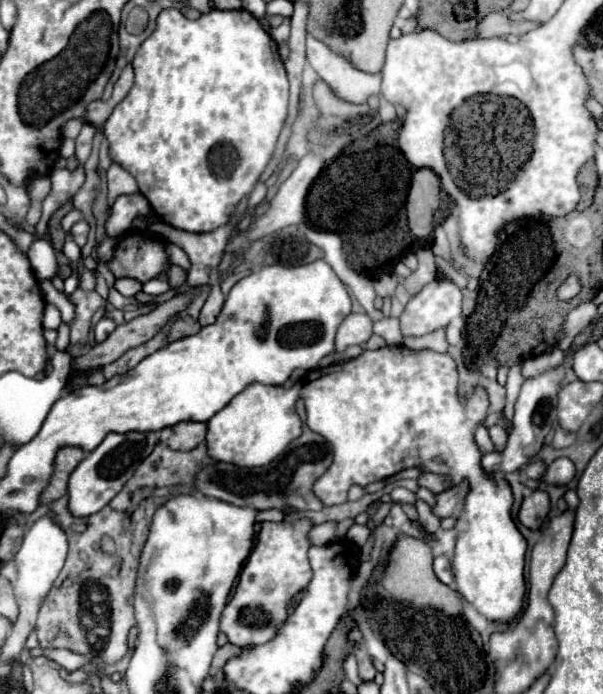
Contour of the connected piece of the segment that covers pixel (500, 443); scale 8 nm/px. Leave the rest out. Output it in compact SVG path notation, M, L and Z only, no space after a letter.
M499 425L491 427L491 429L489 429L489 435L491 435L493 443L495 443L495 449L501 451L501 449L505 447L505 441L507 441L507 433L503 431L503 427L499 427Z

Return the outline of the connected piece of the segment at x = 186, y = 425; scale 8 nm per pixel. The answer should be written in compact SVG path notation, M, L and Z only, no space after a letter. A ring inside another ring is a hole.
M183 421L171 427L165 427L159 431L159 439L161 443L169 445L171 449L191 449L195 445L199 445L205 439L207 433L207 425L205 423L193 423L193 421Z

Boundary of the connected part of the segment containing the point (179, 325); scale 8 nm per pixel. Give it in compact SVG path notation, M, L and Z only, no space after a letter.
M183 319L183 321L173 321L173 327L171 327L171 333L167 337L167 341L175 341L175 339L181 339L185 335L195 335L199 331L199 323L193 321L193 319Z

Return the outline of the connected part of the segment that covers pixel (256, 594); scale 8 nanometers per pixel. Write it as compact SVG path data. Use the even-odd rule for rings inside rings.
M301 519L297 523L261 523L257 543L245 561L235 593L221 613L221 631L233 645L251 647L273 639L277 625L287 617L287 603L311 581L311 567L307 559L307 531L311 523Z

